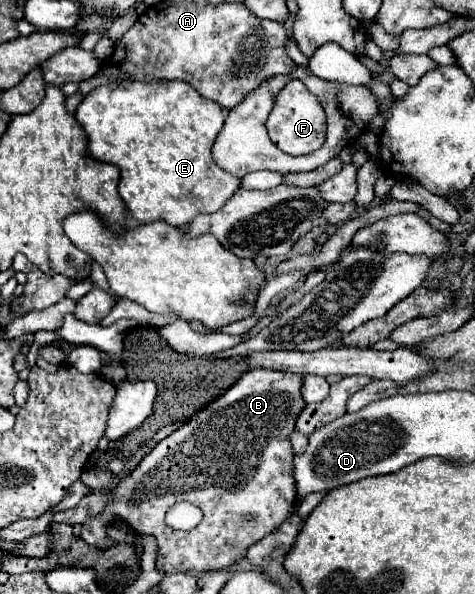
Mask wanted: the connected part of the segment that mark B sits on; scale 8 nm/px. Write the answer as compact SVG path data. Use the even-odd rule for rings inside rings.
M266 368L248 370L230 390L226 390L226 394L218 396L214 402L210 402L210 406L202 408L176 432L158 442L144 456L144 460L108 492L110 500L106 508L98 516L84 522L82 540L94 548L110 548L114 542L108 538L106 530L120 520L136 534L156 538L156 570L160 570L162 574L190 570L210 572L222 568L228 570L230 566L246 558L246 550L252 544L274 532L296 510L296 486L292 478L294 450L290 446L290 432L294 430L298 414L306 406L300 398L300 388L302 376L298 374ZM180 500L192 502L204 512L202 524L198 524L194 530L172 530L164 522L166 510ZM246 514L254 516L254 520L244 520Z

